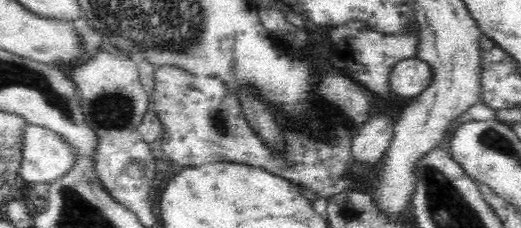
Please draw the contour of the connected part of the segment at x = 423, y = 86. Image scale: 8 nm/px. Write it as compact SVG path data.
M418 57L398 61L391 74L391 93L408 99L420 96L434 81L433 69Z

